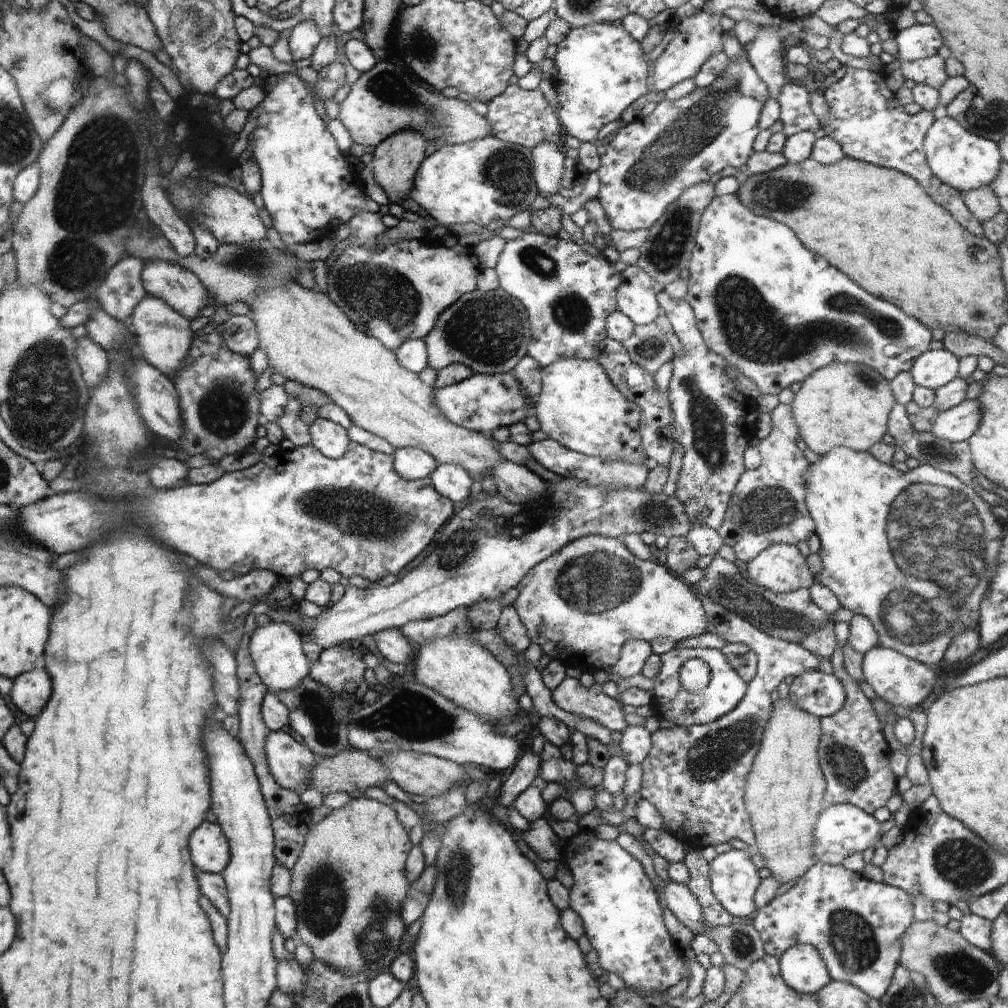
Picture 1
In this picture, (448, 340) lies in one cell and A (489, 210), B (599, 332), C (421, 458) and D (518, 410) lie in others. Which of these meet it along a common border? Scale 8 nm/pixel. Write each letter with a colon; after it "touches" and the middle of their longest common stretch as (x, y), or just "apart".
A: apart
B: touches (524, 308)
C: apart
D: touches (491, 373)

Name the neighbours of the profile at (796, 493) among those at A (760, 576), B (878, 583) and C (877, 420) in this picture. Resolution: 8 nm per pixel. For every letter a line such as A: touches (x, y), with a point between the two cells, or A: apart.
A: touches (768, 546)
B: touches (804, 498)
C: touches (794, 420)

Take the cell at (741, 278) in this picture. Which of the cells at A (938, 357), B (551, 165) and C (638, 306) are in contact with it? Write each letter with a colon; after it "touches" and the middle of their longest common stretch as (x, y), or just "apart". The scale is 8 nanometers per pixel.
A: touches (916, 358)
B: apart
C: apart

